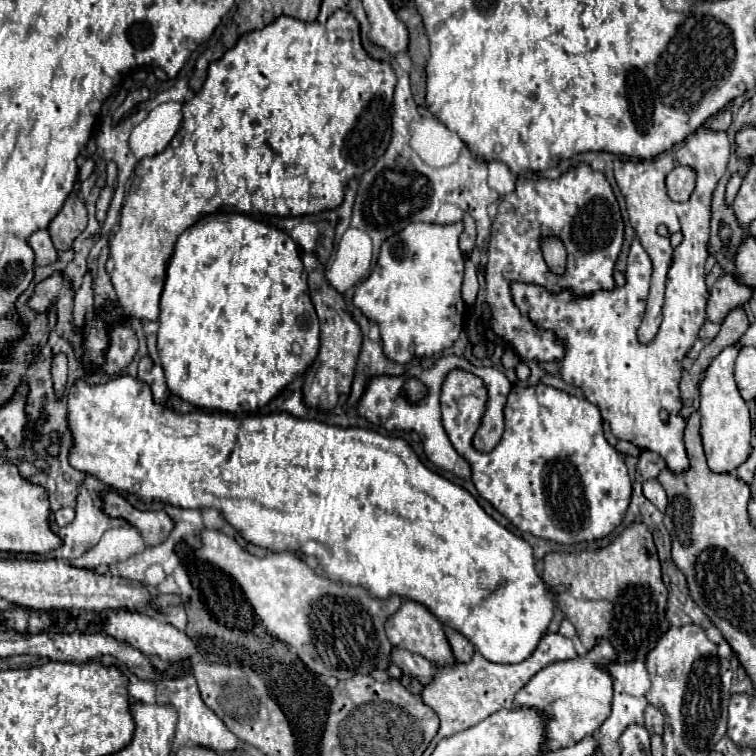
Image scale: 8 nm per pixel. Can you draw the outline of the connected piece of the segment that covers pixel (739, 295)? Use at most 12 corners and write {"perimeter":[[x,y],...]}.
{"perimeter":[[732,273],[716,279],[708,299],[708,319],[720,323],[744,305],[752,289]]}

